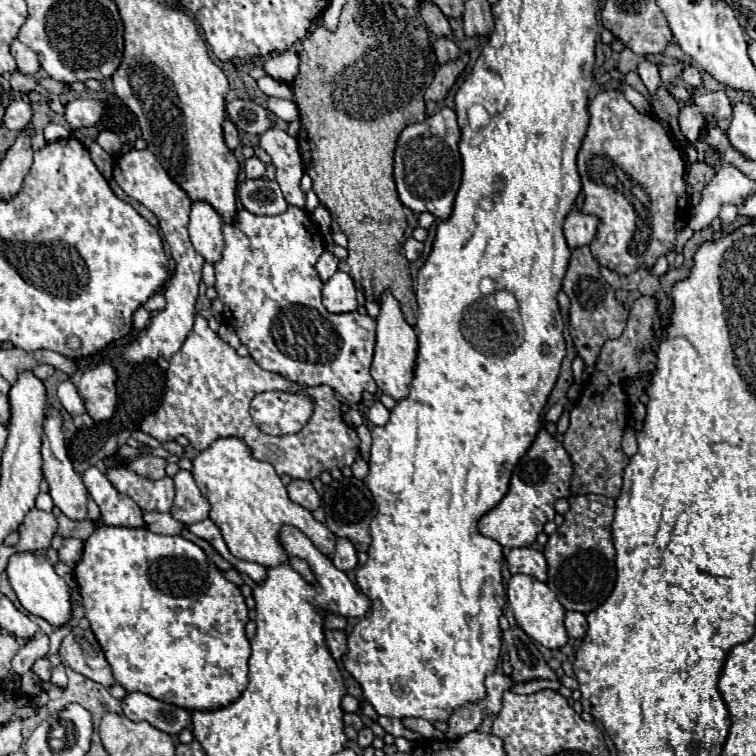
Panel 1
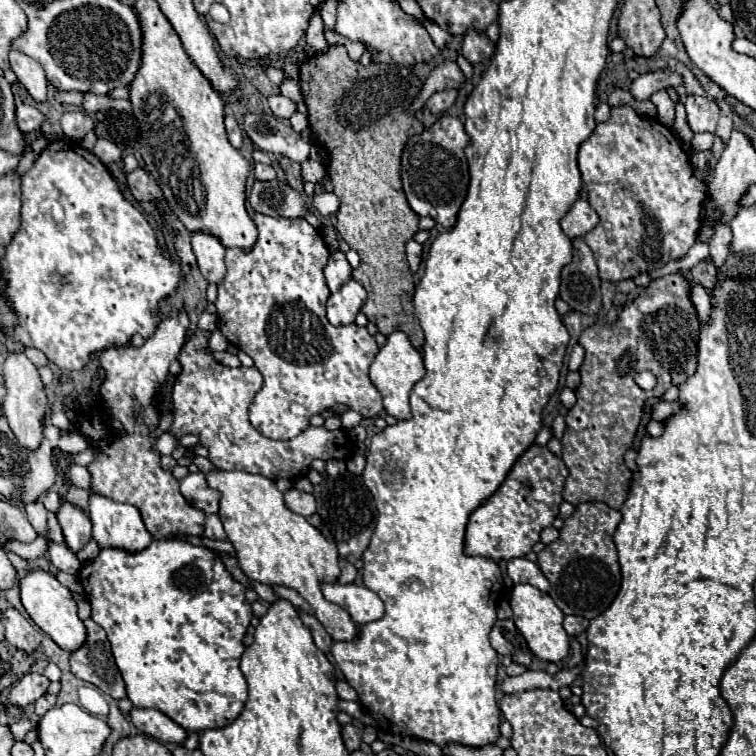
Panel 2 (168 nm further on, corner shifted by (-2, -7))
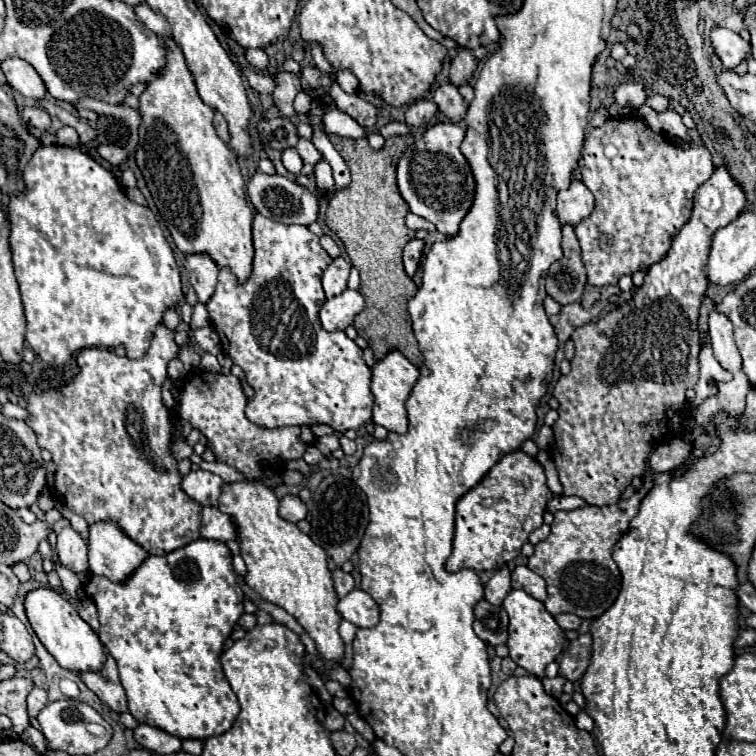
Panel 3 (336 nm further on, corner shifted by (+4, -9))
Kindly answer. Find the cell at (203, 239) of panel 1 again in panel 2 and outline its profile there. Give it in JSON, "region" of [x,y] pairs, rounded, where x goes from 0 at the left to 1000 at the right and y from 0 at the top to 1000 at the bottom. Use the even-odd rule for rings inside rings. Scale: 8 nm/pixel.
{"region":[[[253,310],[253,325],[261,352],[276,376],[292,376],[298,368],[298,325],[279,310]]]}

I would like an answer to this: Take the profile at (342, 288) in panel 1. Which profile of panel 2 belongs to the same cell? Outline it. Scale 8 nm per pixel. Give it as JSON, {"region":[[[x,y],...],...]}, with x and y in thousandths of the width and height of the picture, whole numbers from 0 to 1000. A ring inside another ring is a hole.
{"region":[[[462,370],[448,386],[435,392],[435,397],[433,397],[433,423],[440,431],[470,426],[470,418],[475,415],[483,397],[485,397],[483,381],[475,373]]]}

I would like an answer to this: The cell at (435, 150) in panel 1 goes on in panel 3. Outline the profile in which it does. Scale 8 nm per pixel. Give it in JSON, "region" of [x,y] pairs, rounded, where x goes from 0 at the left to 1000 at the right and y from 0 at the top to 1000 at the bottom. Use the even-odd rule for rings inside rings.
{"region":[[[583,161],[570,167],[546,193],[541,193],[533,206],[528,209],[525,217],[525,243],[528,243],[528,254],[533,259],[533,265],[538,267],[541,278],[567,294],[575,296],[575,302],[583,310],[591,312],[602,312],[602,307],[607,304],[607,294],[612,291],[612,286],[618,283],[618,275],[623,272],[626,265],[626,254],[628,254],[628,238],[623,230],[623,222],[615,212],[615,206],[610,204],[607,193],[615,183],[615,169],[610,164],[599,164],[599,161]]]}

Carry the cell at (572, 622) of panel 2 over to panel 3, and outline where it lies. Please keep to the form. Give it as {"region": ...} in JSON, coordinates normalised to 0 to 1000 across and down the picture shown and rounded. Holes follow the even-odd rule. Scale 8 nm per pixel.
{"region":[[[739,812],[734,815],[734,823],[742,828],[742,833],[766,833],[769,817],[761,812]]]}

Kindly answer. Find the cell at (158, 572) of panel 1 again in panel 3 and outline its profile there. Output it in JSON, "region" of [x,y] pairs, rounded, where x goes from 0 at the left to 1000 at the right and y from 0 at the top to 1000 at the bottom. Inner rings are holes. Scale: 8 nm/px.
{"region":[[[263,712],[218,735],[194,735],[194,741],[179,751],[165,770],[152,772],[139,762],[118,759],[110,772],[112,788],[128,802],[128,817],[134,825],[131,844],[155,876],[171,942],[181,955],[208,960],[239,979],[271,979],[274,974],[300,968],[311,955],[316,926],[290,876],[295,852],[321,812],[324,791],[311,770],[306,738],[308,733],[295,717]]]}

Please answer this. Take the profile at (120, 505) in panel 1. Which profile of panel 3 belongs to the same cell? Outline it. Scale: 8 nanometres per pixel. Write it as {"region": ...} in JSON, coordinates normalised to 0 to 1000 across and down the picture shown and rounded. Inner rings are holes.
{"region":[[[147,688],[120,693],[115,717],[118,754],[149,770],[163,770],[197,735]]]}

